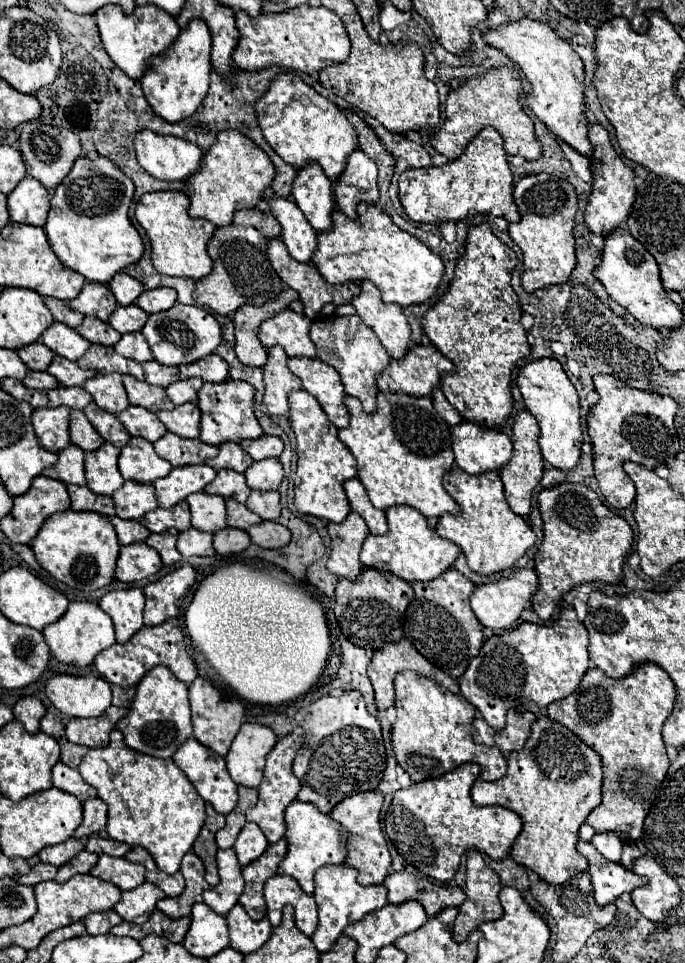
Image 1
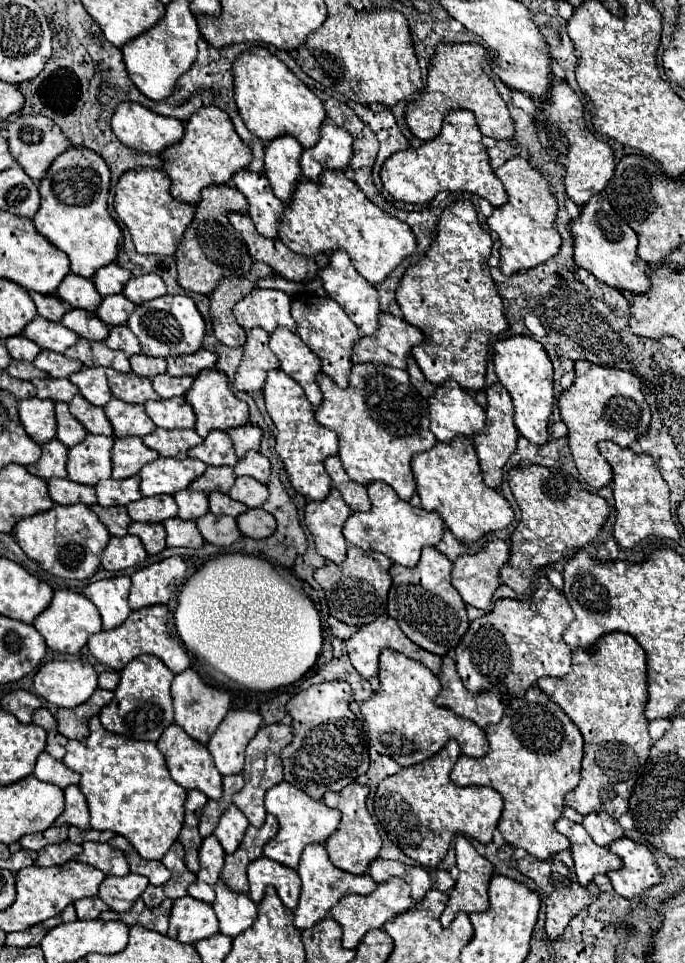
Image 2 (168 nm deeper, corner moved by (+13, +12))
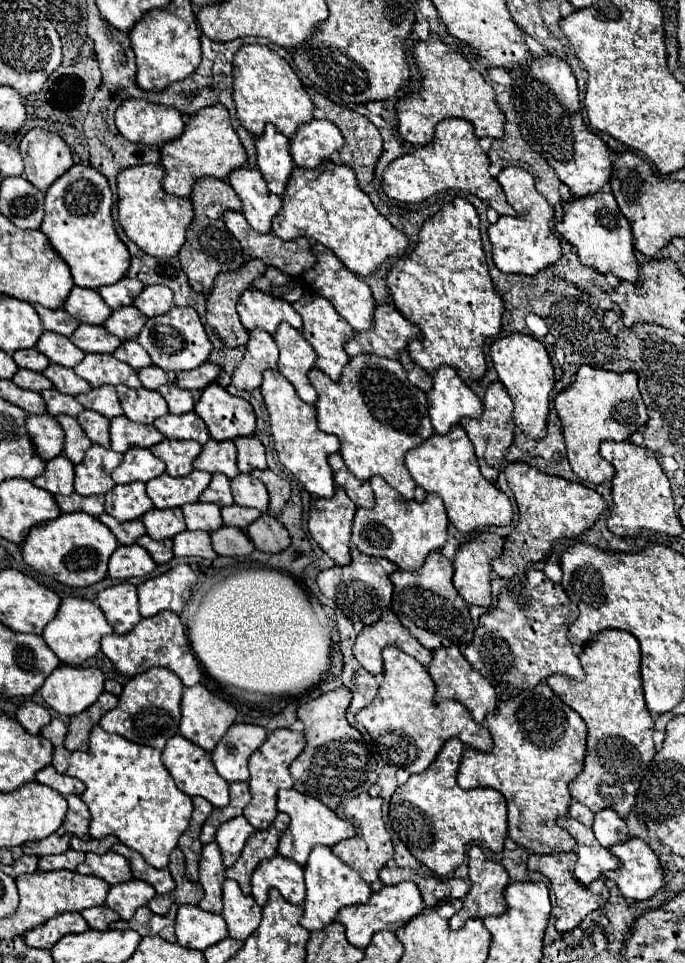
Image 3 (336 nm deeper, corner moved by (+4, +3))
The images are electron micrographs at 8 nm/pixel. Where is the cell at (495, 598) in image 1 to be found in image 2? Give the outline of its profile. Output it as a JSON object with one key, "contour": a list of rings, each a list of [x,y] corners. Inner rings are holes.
{"contour":[[[489,540],[475,554],[461,554],[453,562],[451,582],[465,604],[489,610],[493,592],[501,584],[499,568],[509,560],[509,544],[503,540]]]}

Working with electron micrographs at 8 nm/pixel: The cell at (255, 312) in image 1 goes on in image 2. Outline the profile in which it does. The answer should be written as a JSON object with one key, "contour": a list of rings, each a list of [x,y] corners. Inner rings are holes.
{"contour":[[[253,262],[251,272],[247,272],[247,276],[233,278],[233,280],[219,280],[215,290],[211,292],[211,304],[209,304],[213,332],[219,342],[223,342],[225,346],[245,344],[245,330],[237,324],[231,308],[237,300],[245,298],[257,286],[259,278],[265,278],[269,274],[271,268],[267,264]]]}

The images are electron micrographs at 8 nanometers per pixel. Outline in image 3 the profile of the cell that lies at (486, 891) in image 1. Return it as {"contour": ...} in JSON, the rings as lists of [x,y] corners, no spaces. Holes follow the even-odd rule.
{"contour":[[[472,847],[468,851],[468,859],[470,891],[464,897],[462,909],[450,919],[450,927],[454,931],[462,929],[472,917],[484,919],[490,915],[502,915],[506,911],[506,901],[502,895],[510,883],[506,869],[500,863],[490,861],[480,847]]]}

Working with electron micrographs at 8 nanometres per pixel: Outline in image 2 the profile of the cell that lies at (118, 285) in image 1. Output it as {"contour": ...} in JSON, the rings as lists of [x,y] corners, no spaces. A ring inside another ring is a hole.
{"contour":[[[109,264],[103,266],[101,270],[97,270],[97,274],[93,276],[93,284],[97,288],[97,292],[101,296],[107,294],[121,294],[125,284],[131,280],[131,272],[121,268],[119,264]]]}

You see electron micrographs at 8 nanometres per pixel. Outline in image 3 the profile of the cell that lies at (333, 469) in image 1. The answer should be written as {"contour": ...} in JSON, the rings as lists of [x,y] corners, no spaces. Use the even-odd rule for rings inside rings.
{"contour":[[[278,371],[264,373],[262,397],[264,397],[266,409],[270,415],[270,429],[272,429],[278,459],[292,475],[296,475],[296,479],[304,485],[304,489],[310,495],[330,499],[334,495],[336,485],[334,485],[332,469],[328,465],[328,457],[332,453],[340,453],[340,439],[318,429],[314,405],[304,403],[298,397],[292,383],[282,373],[278,373]]]}

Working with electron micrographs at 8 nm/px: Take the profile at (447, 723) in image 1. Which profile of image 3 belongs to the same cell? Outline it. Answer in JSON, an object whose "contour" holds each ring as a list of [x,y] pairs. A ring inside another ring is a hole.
{"contour":[[[386,647],[382,651],[382,657],[384,683],[378,689],[374,701],[356,713],[356,721],[366,727],[378,747],[380,757],[388,765],[402,767],[410,773],[422,773],[436,759],[444,743],[452,737],[460,739],[466,747],[480,753],[492,751],[494,743],[488,729],[484,725],[476,725],[476,721],[468,717],[468,711],[462,705],[456,705],[456,701],[434,701],[436,685],[424,665],[394,647]]]}

